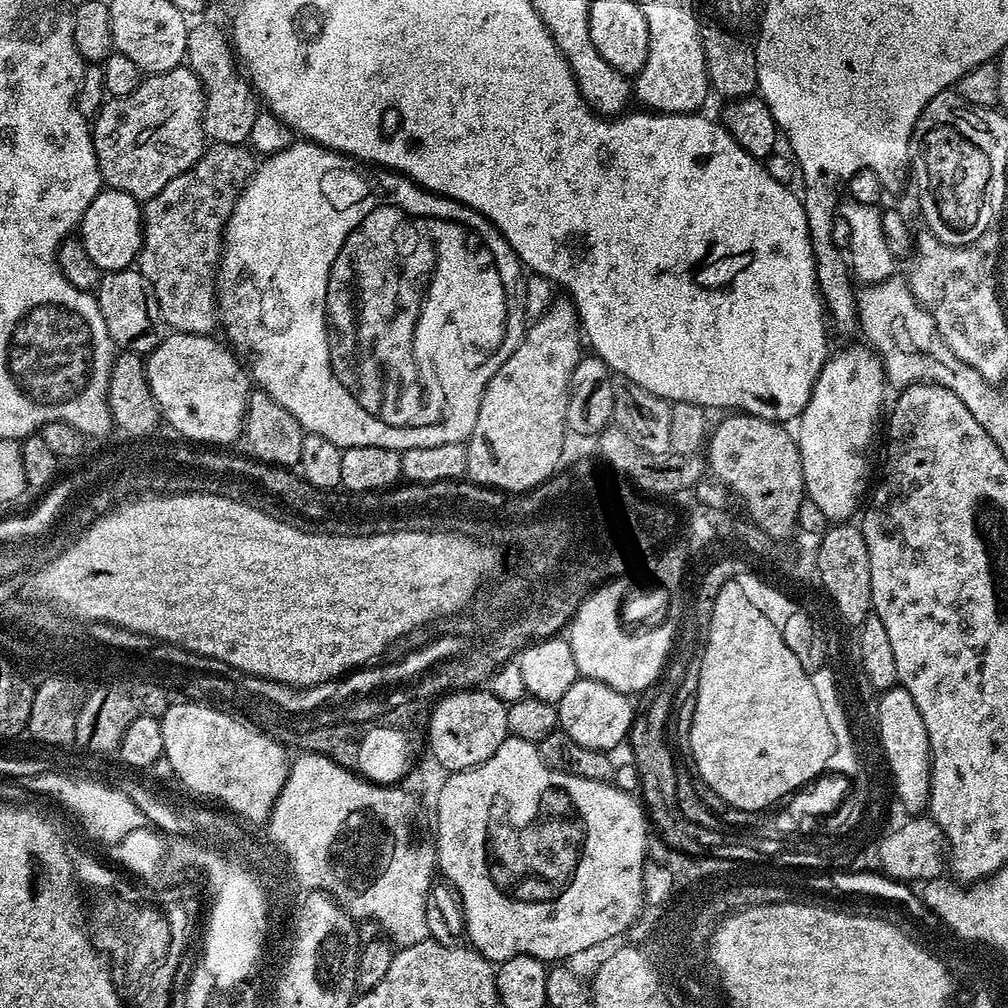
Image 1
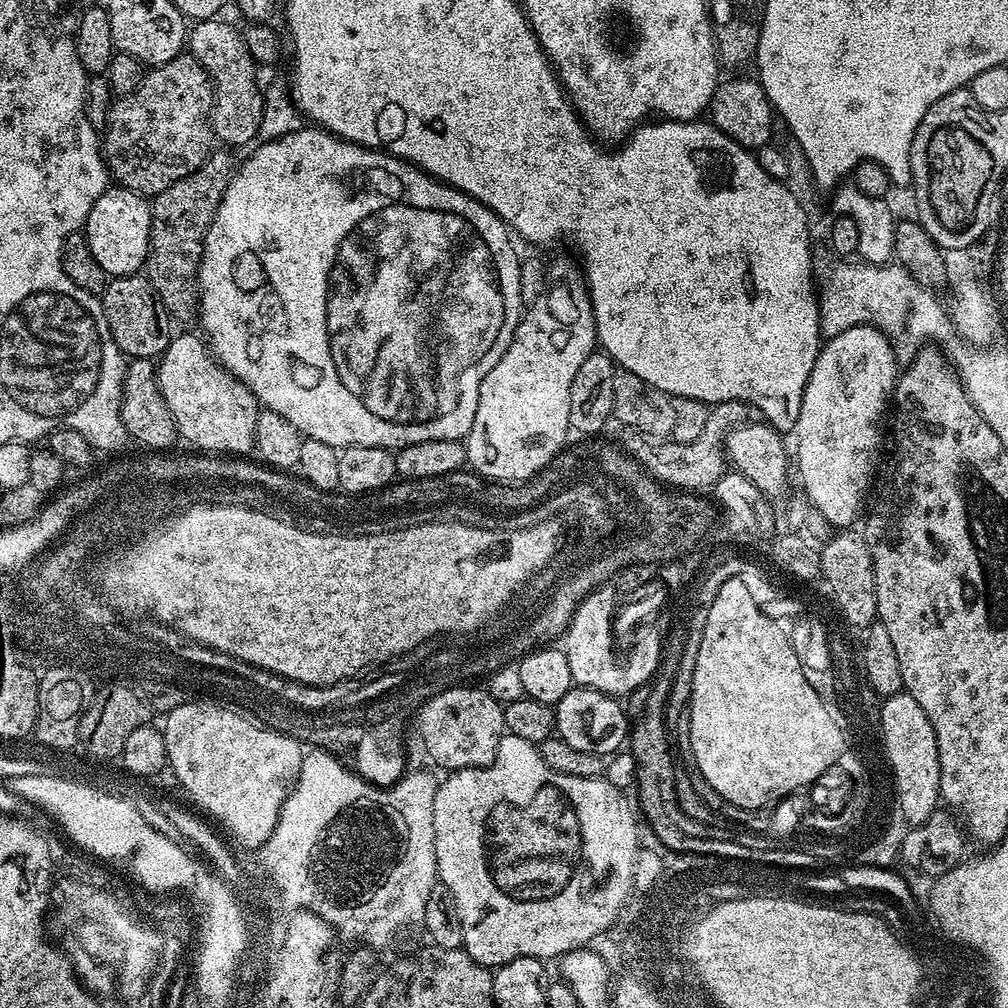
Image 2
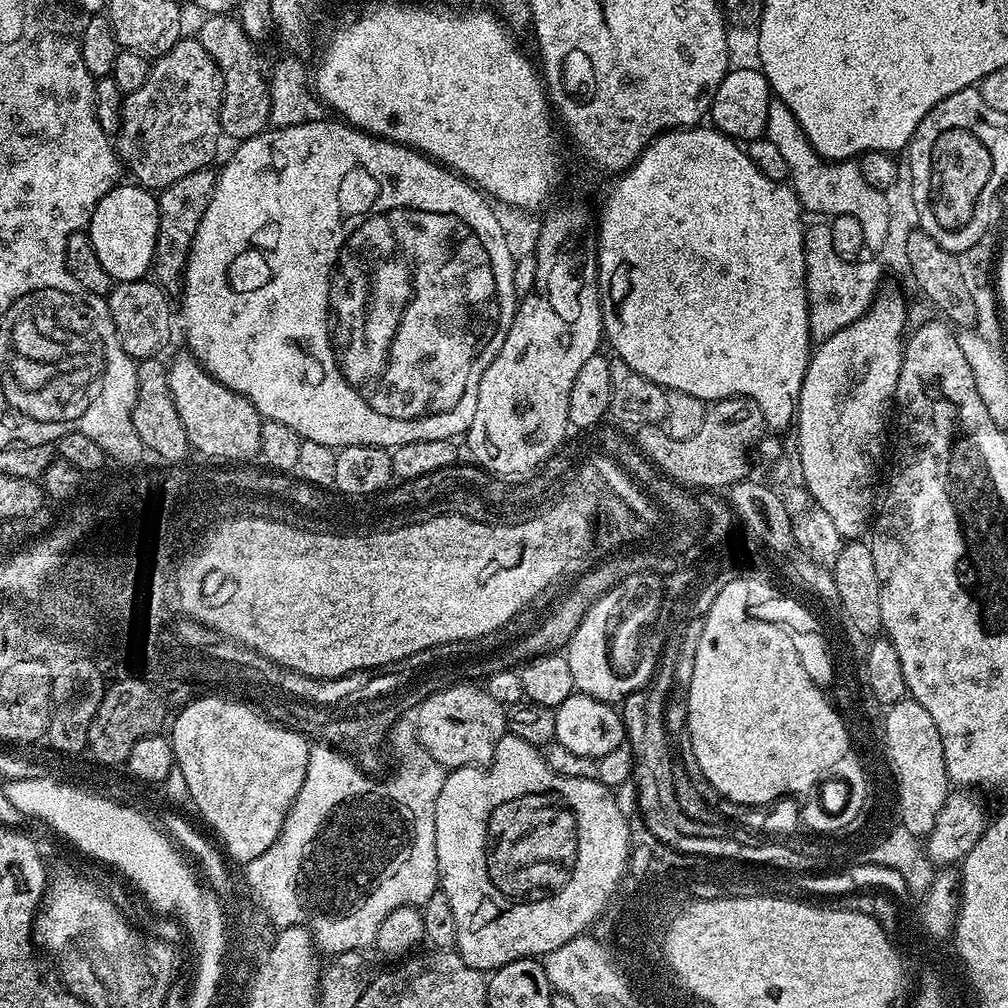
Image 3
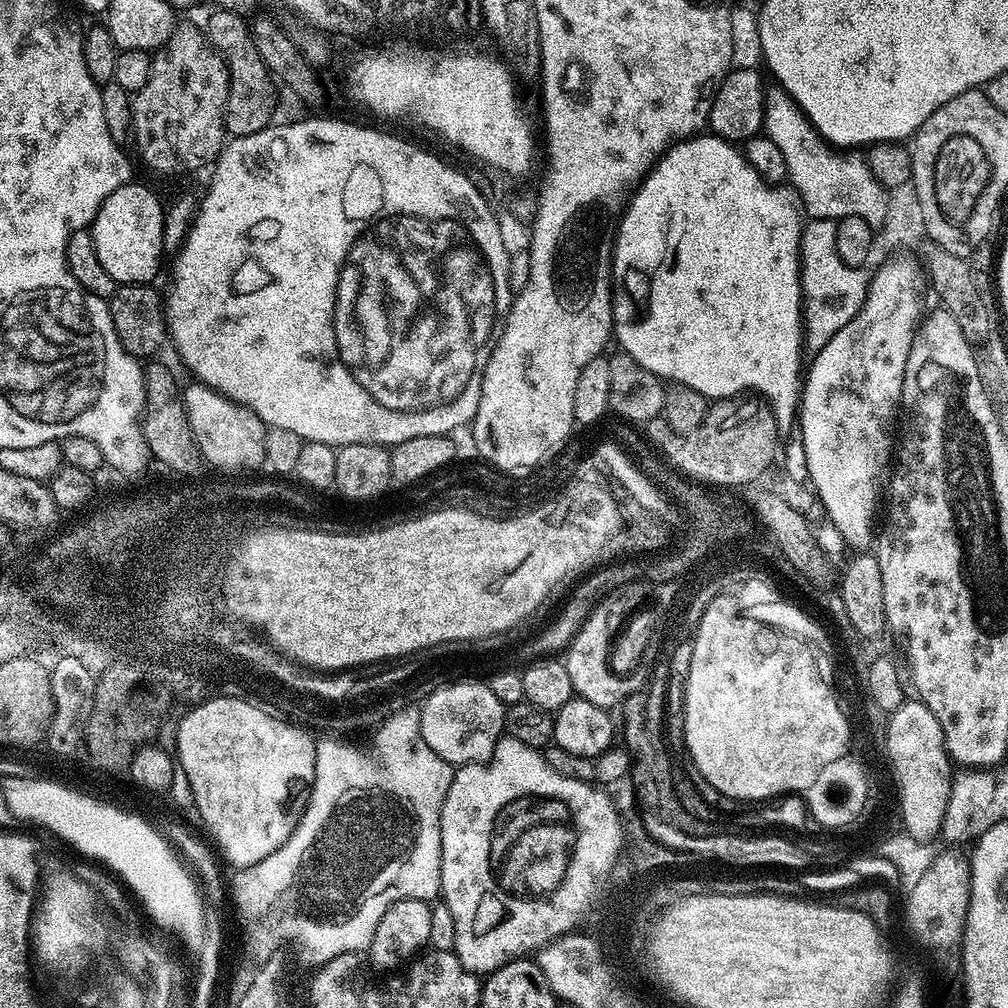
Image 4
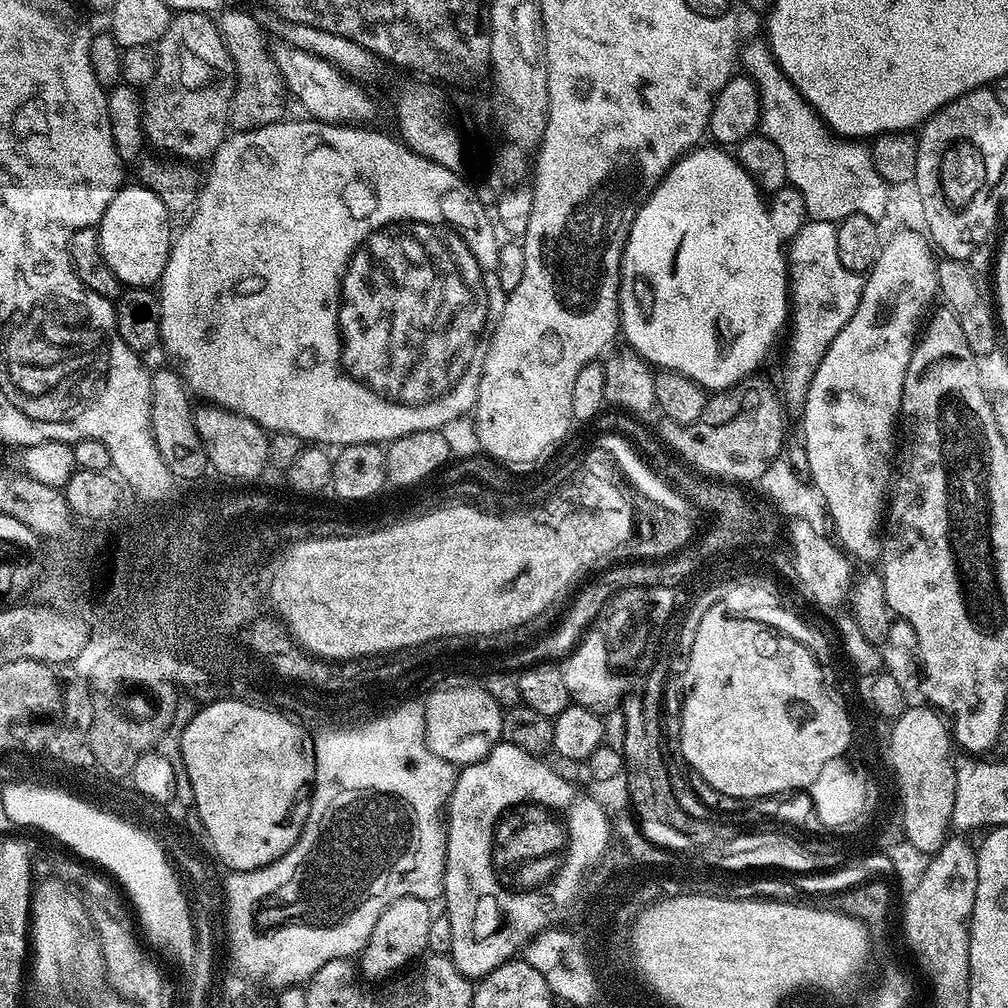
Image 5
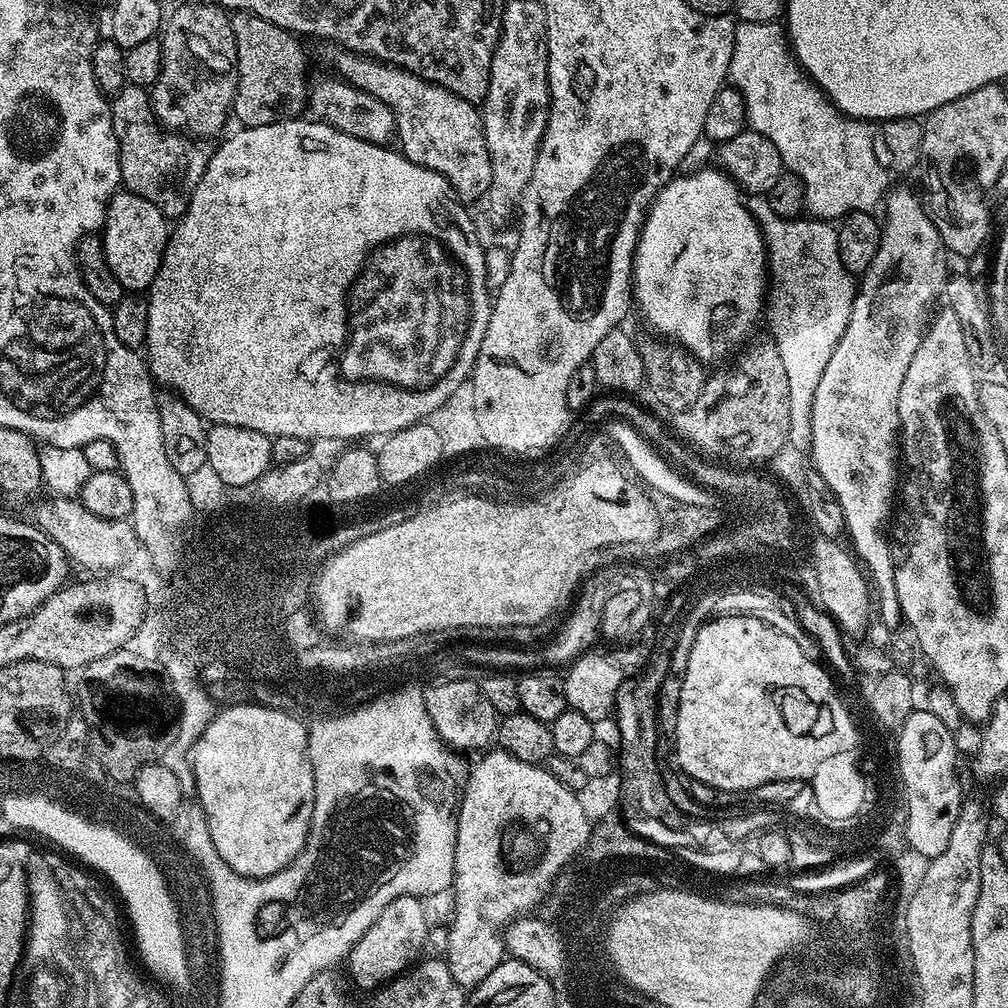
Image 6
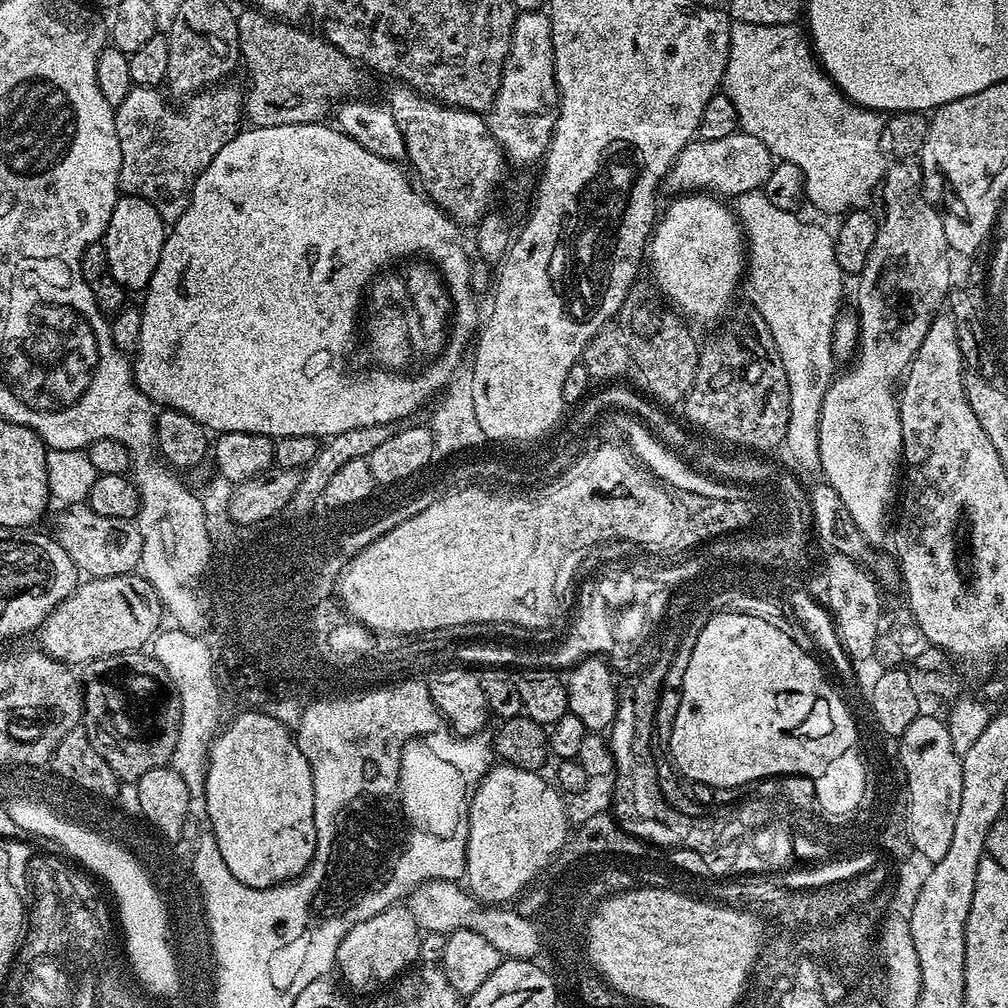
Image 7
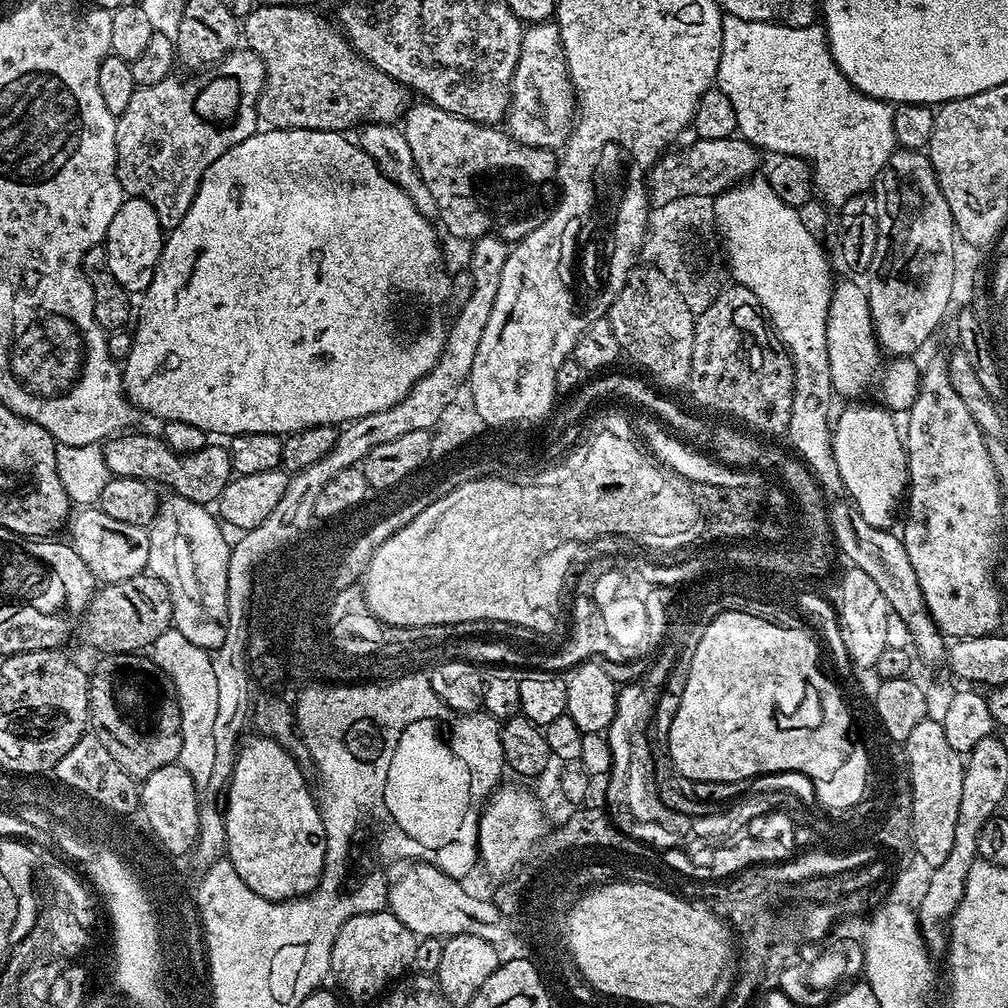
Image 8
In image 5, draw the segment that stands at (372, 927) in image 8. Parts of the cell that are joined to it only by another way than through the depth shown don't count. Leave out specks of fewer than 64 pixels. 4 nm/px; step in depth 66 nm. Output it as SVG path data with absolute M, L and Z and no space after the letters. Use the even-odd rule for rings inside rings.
M400 896L390 902L386 910L382 910L382 918L374 922L374 934L370 934L370 942L366 942L358 957L358 968L363 979L365 976L368 980L387 981L428 952L430 922L434 918L434 912L428 908L431 908L429 901L413 896Z

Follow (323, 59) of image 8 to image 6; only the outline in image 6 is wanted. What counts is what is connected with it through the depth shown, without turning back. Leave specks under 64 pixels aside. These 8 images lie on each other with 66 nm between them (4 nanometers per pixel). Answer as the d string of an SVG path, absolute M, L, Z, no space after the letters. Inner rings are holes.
M249 12L235 13L232 29L238 58L238 86L232 100L231 115L235 119L237 116L241 120L239 123L246 128L297 119L303 113L300 111L305 111L310 91L309 81L304 81L308 60L300 45L303 43L293 33Z

